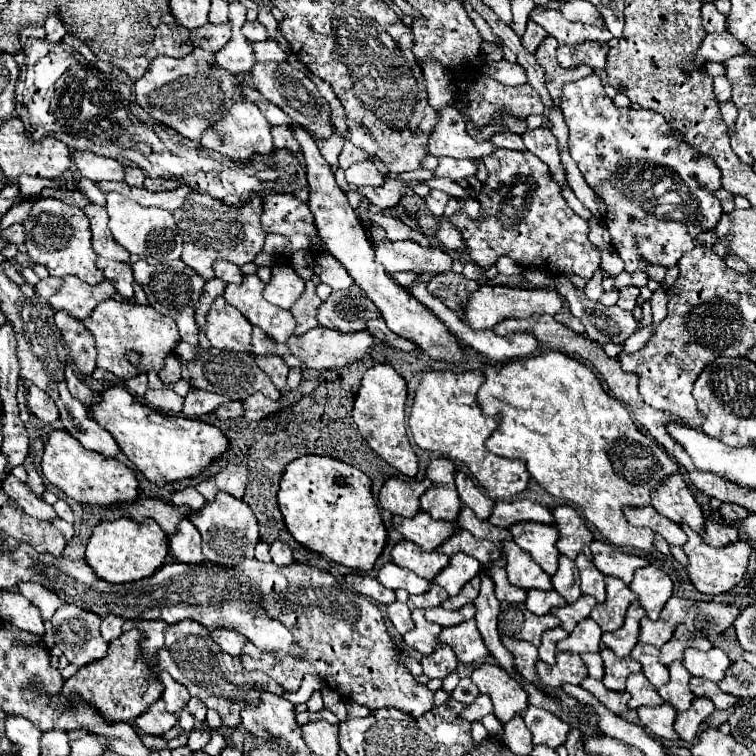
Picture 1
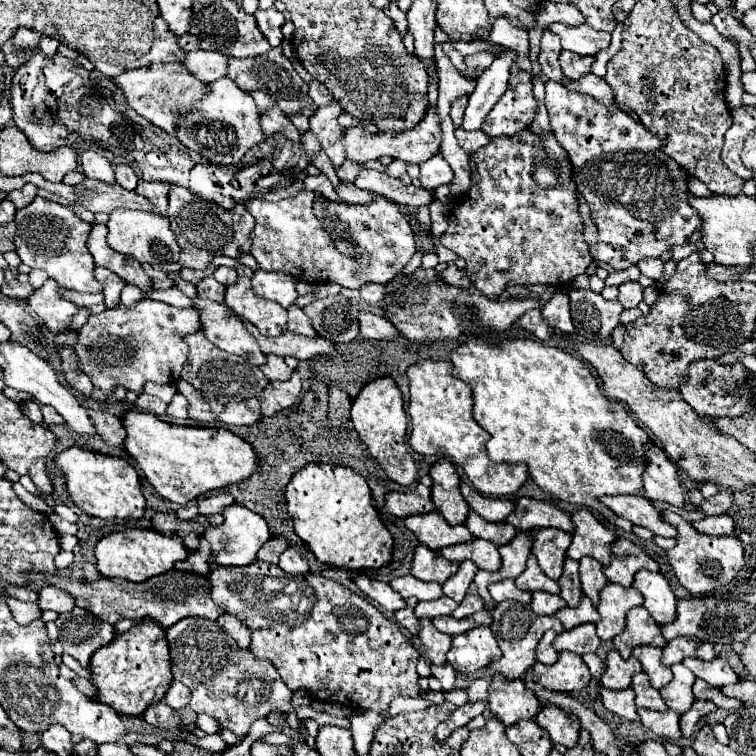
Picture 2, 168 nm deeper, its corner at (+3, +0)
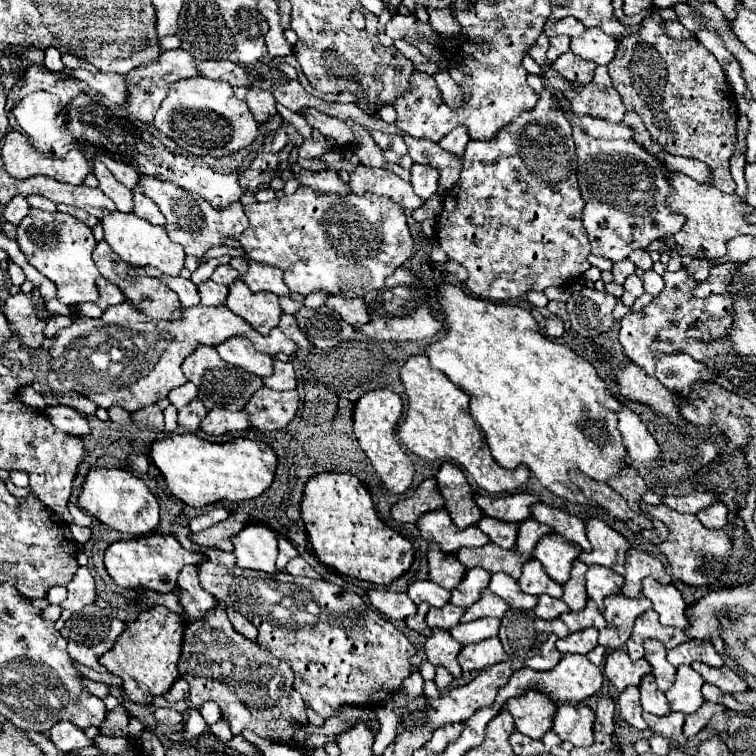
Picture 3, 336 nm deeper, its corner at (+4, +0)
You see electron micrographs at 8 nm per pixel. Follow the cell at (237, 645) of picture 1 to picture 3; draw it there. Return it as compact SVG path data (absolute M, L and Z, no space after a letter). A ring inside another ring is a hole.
M225 609L227 611L227 617L229 617L229 621L233 623L233 627L237 629L237 633L241 633L241 635L245 635L245 637L249 637L249 639L255 639L257 637L257 629L251 625L251 621L247 621L241 613L237 613L235 609Z

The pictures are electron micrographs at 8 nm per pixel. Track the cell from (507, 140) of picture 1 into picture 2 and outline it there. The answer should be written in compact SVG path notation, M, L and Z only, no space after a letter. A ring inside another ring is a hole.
M460 129L458 131L458 141L460 141L460 145L464 149L480 149L480 147L484 147L490 141L490 137L482 129L478 129L478 131Z

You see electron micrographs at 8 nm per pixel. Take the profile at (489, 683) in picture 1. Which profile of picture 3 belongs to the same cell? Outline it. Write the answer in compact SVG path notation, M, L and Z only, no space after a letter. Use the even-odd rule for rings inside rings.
M529 691L525 697L505 703L505 709L515 719L515 729L531 739L541 739L553 727L557 705L543 693Z

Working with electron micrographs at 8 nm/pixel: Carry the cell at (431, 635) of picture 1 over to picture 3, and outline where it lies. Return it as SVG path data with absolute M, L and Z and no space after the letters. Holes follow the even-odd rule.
M435 629L433 635L425 641L427 661L433 663L435 667L437 665L447 667L453 677L461 677L461 673L463 673L459 663L457 663L459 651L461 651L461 645L445 629Z

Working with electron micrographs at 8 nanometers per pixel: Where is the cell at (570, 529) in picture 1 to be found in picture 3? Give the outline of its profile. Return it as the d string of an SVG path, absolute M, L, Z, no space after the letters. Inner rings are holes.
M589 519L587 521L587 537L593 545L591 553L581 553L579 561L587 565L601 565L607 567L619 575L625 573L625 555L631 549L627 539L613 531L605 521L601 519Z

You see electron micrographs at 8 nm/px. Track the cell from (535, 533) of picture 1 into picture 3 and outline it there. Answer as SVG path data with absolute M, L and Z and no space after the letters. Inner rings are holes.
M549 533L537 543L533 557L543 565L549 577L563 585L569 579L573 561L579 557L579 553L581 553L579 545L569 543L565 537L557 533Z

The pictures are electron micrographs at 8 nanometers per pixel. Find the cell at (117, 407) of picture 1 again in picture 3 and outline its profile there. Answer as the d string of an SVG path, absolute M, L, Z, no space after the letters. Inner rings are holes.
M167 435L153 443L151 459L169 483L169 491L191 507L253 499L269 489L277 469L277 455L271 445L241 437L229 443L209 443L197 435Z

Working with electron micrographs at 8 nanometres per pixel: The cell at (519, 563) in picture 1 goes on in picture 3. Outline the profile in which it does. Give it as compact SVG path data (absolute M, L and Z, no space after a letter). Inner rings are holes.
M531 559L523 565L523 575L519 579L519 587L529 593L529 595L551 595L551 597L561 597L563 595L563 587L553 581L541 567L541 563L537 559Z

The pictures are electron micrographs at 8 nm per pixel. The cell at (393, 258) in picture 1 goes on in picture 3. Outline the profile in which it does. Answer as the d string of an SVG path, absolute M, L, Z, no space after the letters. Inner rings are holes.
M301 185L293 195L275 197L269 203L245 205L245 215L249 219L249 227L239 237L241 247L253 261L279 267L285 273L285 285L301 295L325 291L341 297L365 297L365 293L379 289L385 283L385 277L411 257L413 249L403 209L389 201L389 197L377 197L373 193L335 195L317 193Z

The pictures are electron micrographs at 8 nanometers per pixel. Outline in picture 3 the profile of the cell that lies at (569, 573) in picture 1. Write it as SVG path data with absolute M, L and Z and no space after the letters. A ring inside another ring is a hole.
M581 561L573 563L571 569L571 577L569 581L563 585L565 593L563 593L563 601L569 605L571 611L581 611L587 603L587 591L585 591L585 573L587 573L587 565Z

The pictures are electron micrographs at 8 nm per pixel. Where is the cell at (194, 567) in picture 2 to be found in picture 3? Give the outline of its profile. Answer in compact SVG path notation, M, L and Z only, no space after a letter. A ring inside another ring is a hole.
M195 565L179 573L177 587L179 587L179 603L185 609L185 615L189 621L197 621L205 617L205 613L217 607L217 599L199 585L199 575Z

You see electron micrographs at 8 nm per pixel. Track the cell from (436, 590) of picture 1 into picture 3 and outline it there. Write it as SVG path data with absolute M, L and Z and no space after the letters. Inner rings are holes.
M447 603L447 605L441 607L441 609L433 609L433 607L431 607L429 613L427 613L427 625L429 625L431 629L435 629L435 627L451 629L451 627L459 625L459 619L461 619L463 613L465 613L463 607L457 607L457 605L451 605L451 603Z

